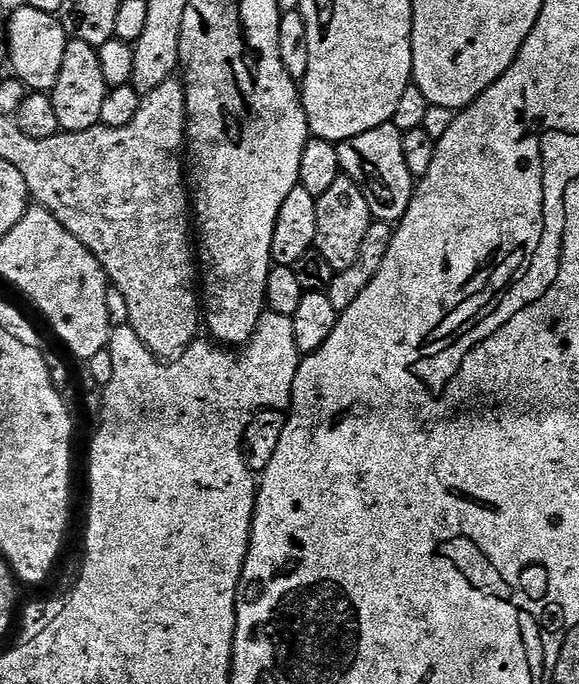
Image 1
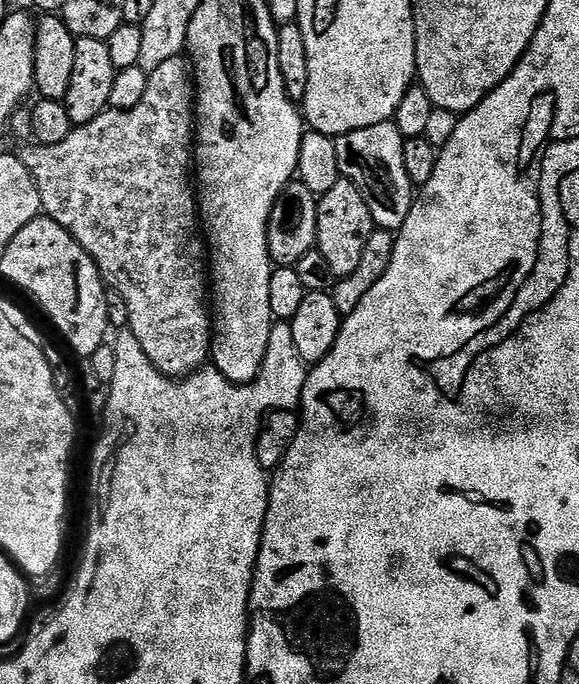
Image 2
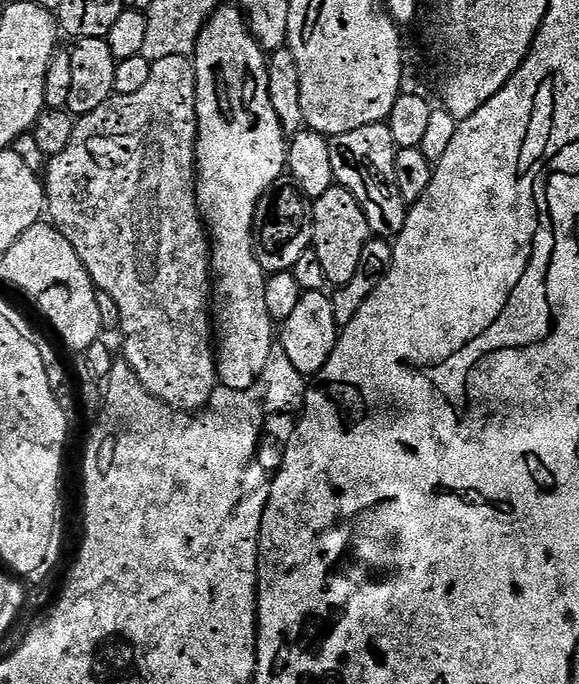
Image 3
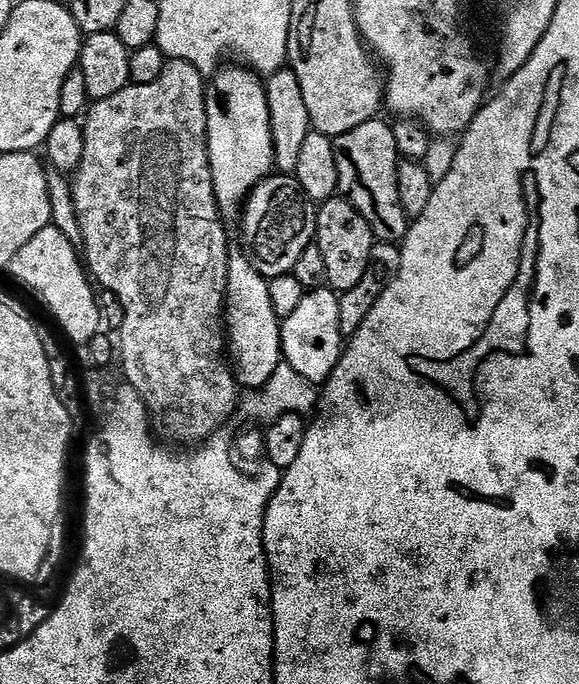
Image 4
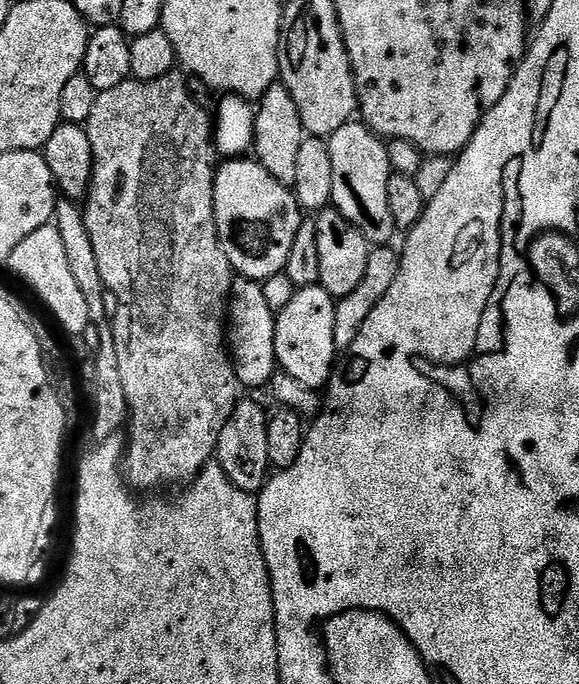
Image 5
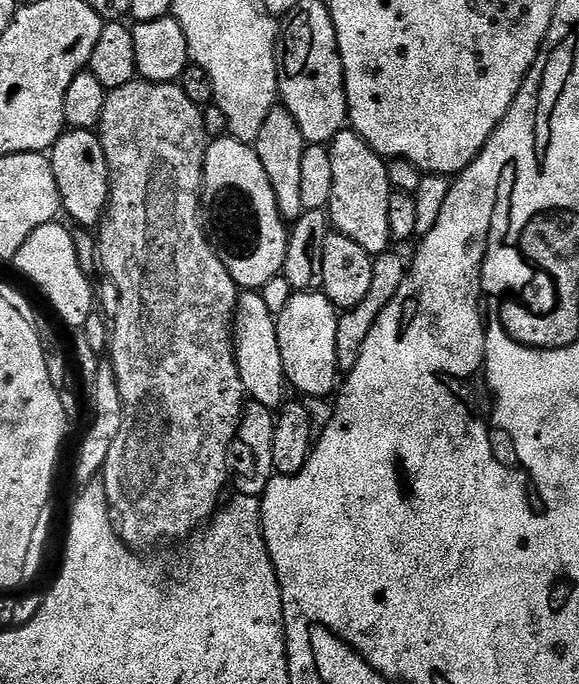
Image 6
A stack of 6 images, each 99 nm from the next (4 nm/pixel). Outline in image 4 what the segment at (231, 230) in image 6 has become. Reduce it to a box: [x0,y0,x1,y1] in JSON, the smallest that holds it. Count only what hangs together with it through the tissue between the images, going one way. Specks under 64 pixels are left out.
[240,174,310,278]

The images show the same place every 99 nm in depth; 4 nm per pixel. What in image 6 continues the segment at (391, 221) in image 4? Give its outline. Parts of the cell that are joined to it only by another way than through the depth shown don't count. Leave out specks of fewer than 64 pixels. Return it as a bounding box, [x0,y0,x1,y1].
[326,130,393,254]

